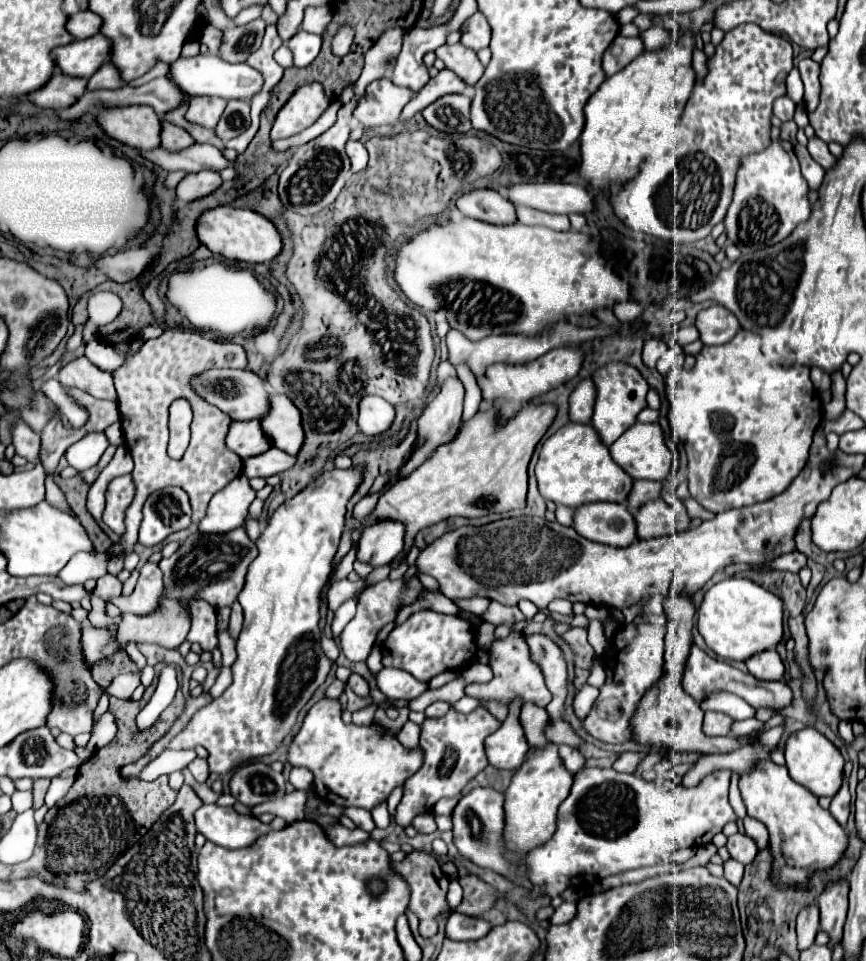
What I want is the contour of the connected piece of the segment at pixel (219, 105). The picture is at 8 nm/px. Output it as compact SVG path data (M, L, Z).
M194 96L190 100L186 120L194 122L194 124L200 124L200 126L206 126L206 128L216 128L224 108L226 108L226 100L222 100L222 98Z

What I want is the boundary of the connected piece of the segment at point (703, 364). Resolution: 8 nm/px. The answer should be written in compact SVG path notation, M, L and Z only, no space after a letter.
M740 330L724 346L704 346L690 372L676 368L666 376L670 398L670 424L684 442L688 456L688 490L710 512L766 502L784 492L804 468L812 436L822 420L822 404L814 396L810 368L772 366L760 350L760 338Z

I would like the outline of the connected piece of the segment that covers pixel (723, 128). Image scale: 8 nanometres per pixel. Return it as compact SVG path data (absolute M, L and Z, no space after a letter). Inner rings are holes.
M742 24L726 32L724 40L716 46L716 54L708 60L708 76L704 84L696 84L686 104L680 122L682 138L676 144L676 150L670 150L660 158L646 158L632 180L612 188L610 200L616 216L632 230L674 242L696 242L706 238L728 212L742 156L746 158L770 146L772 104L778 96L786 94L786 76L794 66L792 58L792 44L786 38L768 34L756 24Z

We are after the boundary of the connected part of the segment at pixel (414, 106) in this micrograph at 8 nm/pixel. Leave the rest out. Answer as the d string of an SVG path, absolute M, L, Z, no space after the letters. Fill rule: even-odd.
M444 68L436 78L432 78L412 98L412 102L402 110L402 116L404 118L412 118L412 114L424 110L428 104L432 104L440 96L446 96L446 94L462 94L462 92L466 92L466 84L462 82L462 78L458 78L454 72L450 72L448 68Z

